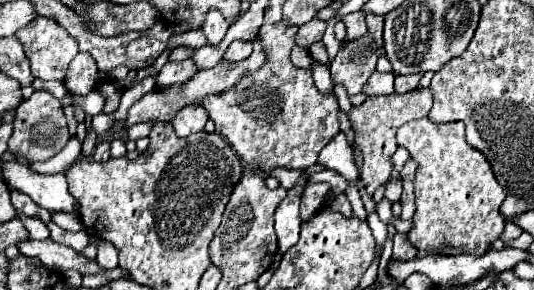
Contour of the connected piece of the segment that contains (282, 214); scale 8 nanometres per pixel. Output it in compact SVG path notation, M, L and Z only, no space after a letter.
M315 164L315 168L307 168L305 170L305 178L301 178L285 196L285 200L277 206L275 212L275 232L279 238L279 254L285 254L291 246L297 244L299 240L299 226L301 226L301 218L299 218L299 204L301 204L301 196L303 190L307 186L307 178L315 172L325 170L321 164Z

